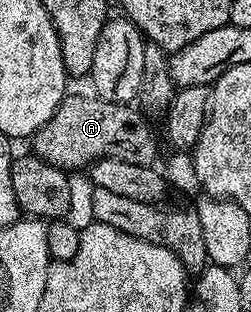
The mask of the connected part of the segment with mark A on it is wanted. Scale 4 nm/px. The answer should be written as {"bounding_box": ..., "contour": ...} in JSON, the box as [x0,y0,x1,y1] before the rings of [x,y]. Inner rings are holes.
{"bounding_box":[32,94,158,173],"contour":[[[67,94],[56,109],[52,121],[48,121],[32,137],[33,154],[58,167],[61,171],[75,173],[89,169],[101,159],[119,159],[132,165],[155,166],[158,151],[154,148],[154,135],[146,119],[133,106],[125,103],[109,103],[97,97]]]}

